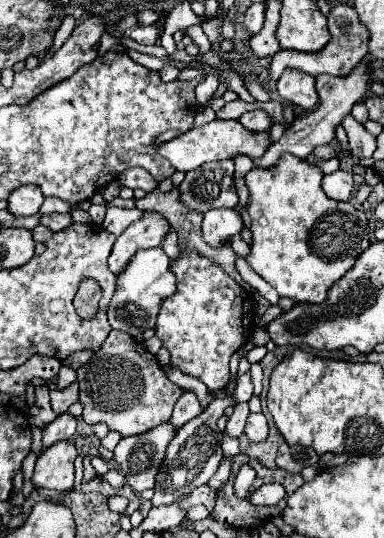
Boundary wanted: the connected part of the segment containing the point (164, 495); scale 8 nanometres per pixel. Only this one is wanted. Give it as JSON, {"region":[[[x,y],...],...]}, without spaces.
{"region":[[[225,395],[223,399],[217,397],[199,417],[191,419],[181,429],[177,429],[177,435],[167,449],[165,465],[161,465],[161,473],[157,475],[157,487],[155,487],[157,507],[159,505],[169,505],[169,503],[189,495],[199,485],[205,485],[211,479],[211,475],[217,471],[219,461],[223,457],[221,443],[219,443],[223,433],[217,429],[215,421],[225,413],[227,407],[233,407],[233,405],[235,405],[235,399],[231,395]]]}

